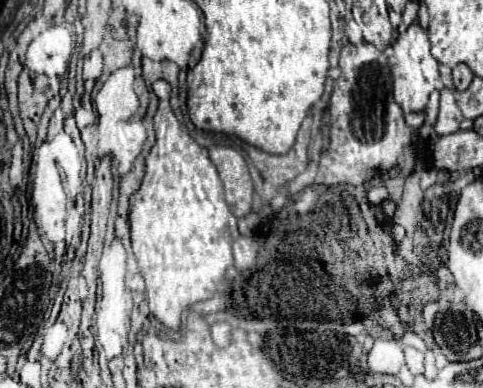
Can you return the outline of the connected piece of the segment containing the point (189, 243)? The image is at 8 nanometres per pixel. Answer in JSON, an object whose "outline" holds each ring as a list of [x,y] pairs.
{"outline":[[[158,80],[152,84],[154,94],[158,96],[158,110],[154,114],[154,132],[156,142],[146,156],[146,174],[140,182],[140,188],[130,196],[130,242],[140,268],[140,274],[146,280],[146,296],[150,302],[150,312],[172,330],[178,330],[182,312],[196,302],[212,298],[220,280],[224,278],[226,268],[232,264],[232,234],[228,230],[230,208],[224,200],[224,190],[216,166],[208,156],[202,156],[202,146],[182,128],[178,118],[170,108],[170,84]]]}

